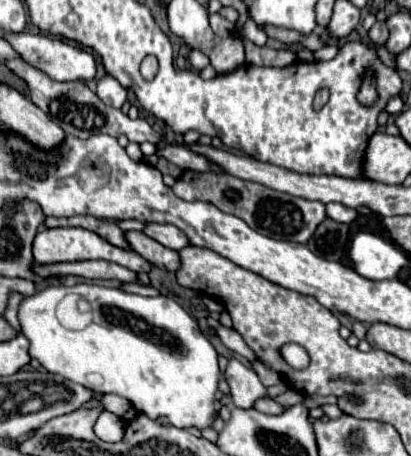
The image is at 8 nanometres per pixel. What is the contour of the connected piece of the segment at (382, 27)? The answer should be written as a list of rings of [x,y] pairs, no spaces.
[[[377,21],[371,31],[369,31],[369,39],[375,43],[375,45],[385,45],[387,39],[389,39],[389,31],[387,31],[387,25],[383,21]]]

